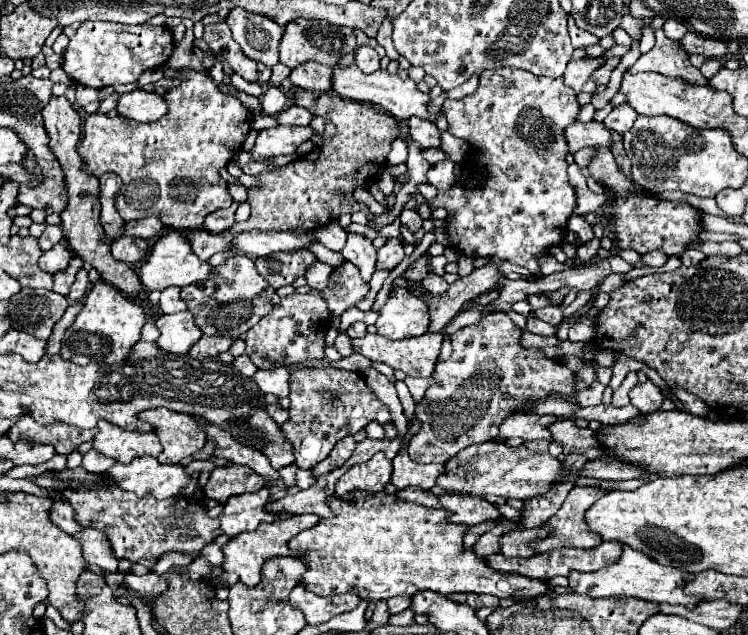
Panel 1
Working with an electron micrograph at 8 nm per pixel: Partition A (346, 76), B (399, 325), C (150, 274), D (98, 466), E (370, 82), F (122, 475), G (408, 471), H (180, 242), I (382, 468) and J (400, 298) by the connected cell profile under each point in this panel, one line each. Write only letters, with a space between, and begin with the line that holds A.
A E
B J
C H
D
F
G
I

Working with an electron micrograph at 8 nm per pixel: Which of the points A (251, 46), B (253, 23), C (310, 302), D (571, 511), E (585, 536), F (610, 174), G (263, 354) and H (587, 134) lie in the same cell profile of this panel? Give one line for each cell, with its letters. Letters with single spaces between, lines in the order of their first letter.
A B
C G
D E
F
H

